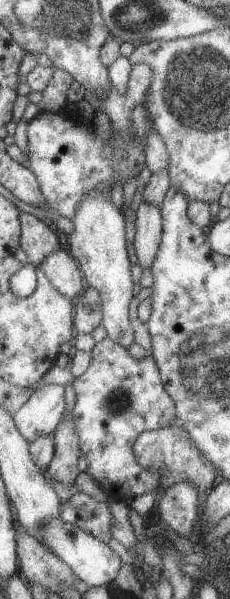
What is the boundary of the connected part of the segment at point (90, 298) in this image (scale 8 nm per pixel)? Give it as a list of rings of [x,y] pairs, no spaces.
[[[87,286],[75,299],[75,324],[77,333],[88,334],[94,332],[103,324],[102,297],[97,288]]]

